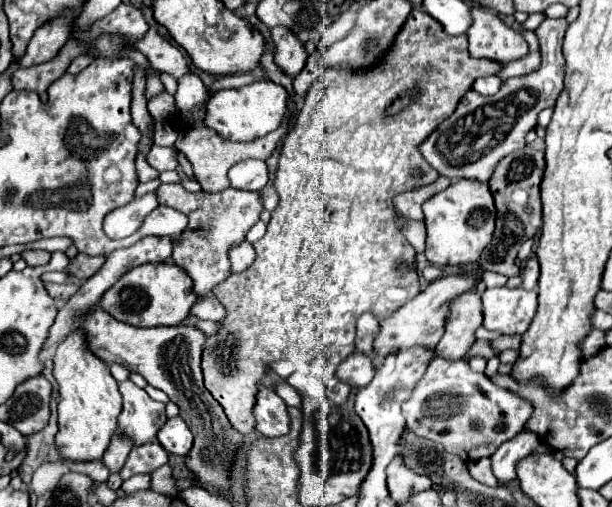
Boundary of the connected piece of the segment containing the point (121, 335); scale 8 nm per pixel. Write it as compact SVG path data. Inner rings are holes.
M96 307L80 325L88 337L88 347L106 363L122 363L130 371L142 373L142 377L156 389L162 389L172 403L180 407L180 417L186 419L186 425L194 433L194 445L186 457L186 465L198 475L200 483L210 491L228 489L228 469L234 457L234 451L242 447L244 435L234 433L224 409L210 395L202 381L202 347L206 335L188 325L176 327L130 327L122 321L116 321L106 311Z

